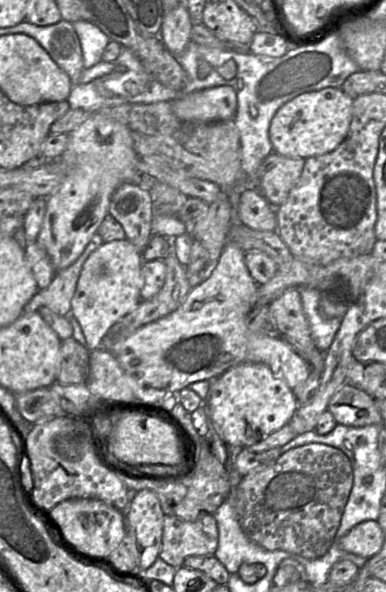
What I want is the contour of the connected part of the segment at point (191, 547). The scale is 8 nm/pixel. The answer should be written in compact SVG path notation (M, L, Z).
M206 513L194 522L165 515L159 557L180 568L187 557L215 555L218 542L218 526L213 514Z

